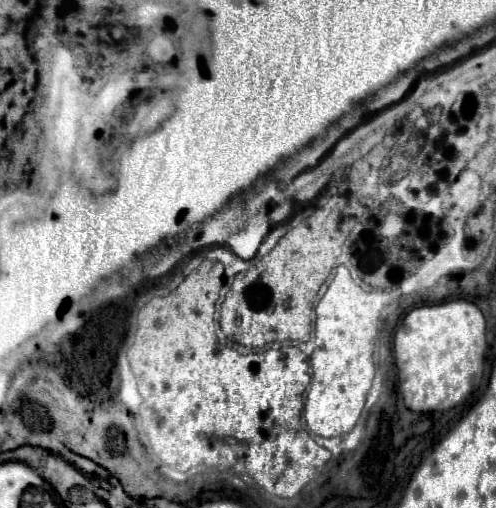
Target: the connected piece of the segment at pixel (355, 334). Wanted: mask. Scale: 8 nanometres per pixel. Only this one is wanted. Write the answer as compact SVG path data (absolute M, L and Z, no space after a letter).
M339 267L327 293L317 303L315 323L315 351L311 355L313 377L305 401L307 427L321 437L337 437L351 431L363 411L367 393L373 383L373 339L383 307L389 303L387 291L361 289L347 267Z

